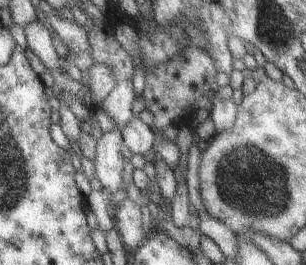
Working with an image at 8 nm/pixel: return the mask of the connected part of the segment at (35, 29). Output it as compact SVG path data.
M37 19L26 24L23 27L23 32L26 39L26 48L29 48L34 53L34 56L42 62L47 69L46 72L60 69L59 56L54 52L50 40L52 32L47 26Z

